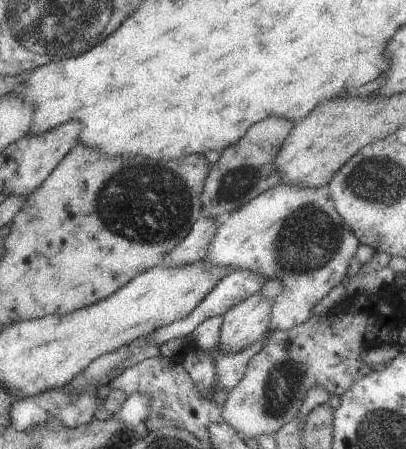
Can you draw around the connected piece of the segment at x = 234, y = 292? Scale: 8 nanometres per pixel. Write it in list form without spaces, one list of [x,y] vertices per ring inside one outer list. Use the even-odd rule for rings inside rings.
[[[233,270],[229,272],[221,281],[217,282],[217,285],[211,289],[211,291],[195,306],[195,309],[191,311],[187,317],[174,321],[165,327],[153,330],[148,336],[145,336],[150,342],[157,344],[158,347],[176,337],[183,337],[191,333],[197,324],[201,323],[208,317],[215,315],[223,315],[230,307],[233,307],[239,300],[253,295],[260,291],[263,284],[266,282],[266,277],[261,273],[250,272],[249,270]]]

